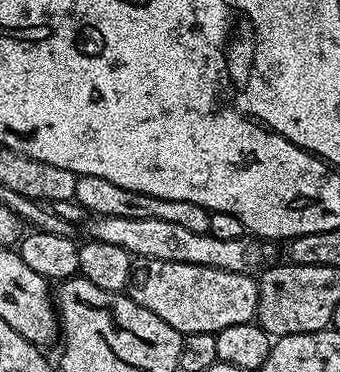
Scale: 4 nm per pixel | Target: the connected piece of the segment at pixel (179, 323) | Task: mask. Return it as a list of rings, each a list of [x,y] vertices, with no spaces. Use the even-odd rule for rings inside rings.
[[[141,259],[134,264],[133,274],[129,277],[127,292],[131,300],[147,311],[155,311],[163,323],[175,327],[182,335],[187,333],[218,333],[223,327],[235,327],[235,323],[247,323],[257,316],[259,291],[258,278],[248,273],[219,271],[215,267],[199,267],[191,263],[171,263],[159,259]]]

